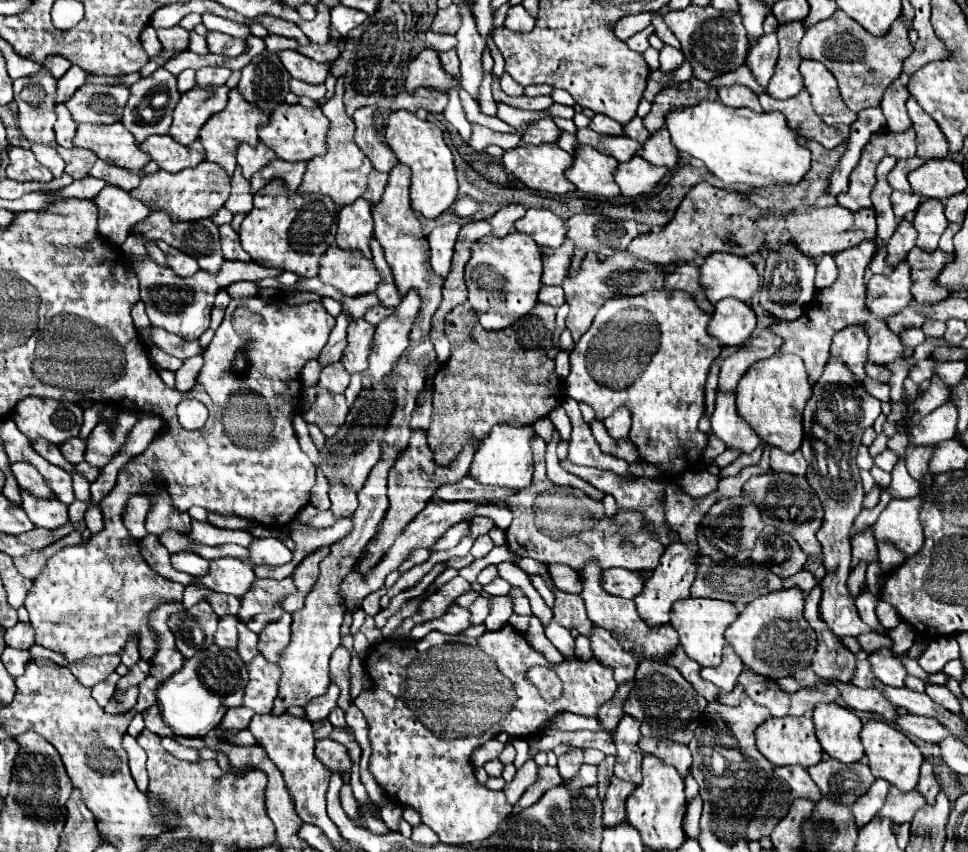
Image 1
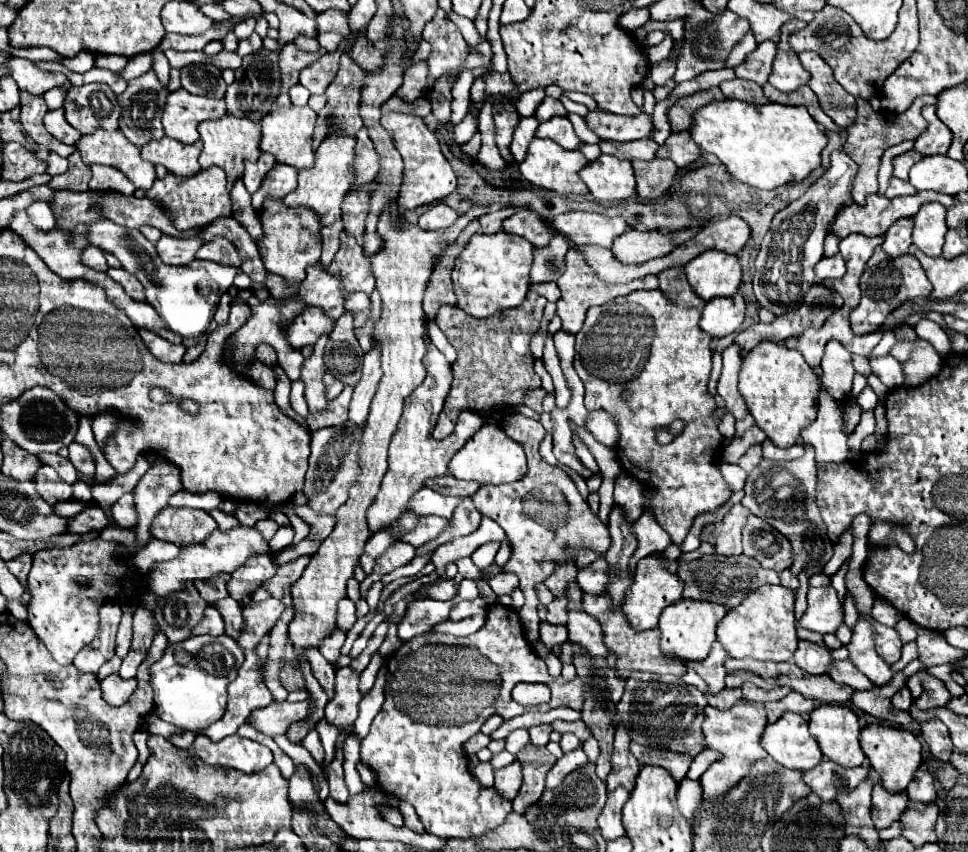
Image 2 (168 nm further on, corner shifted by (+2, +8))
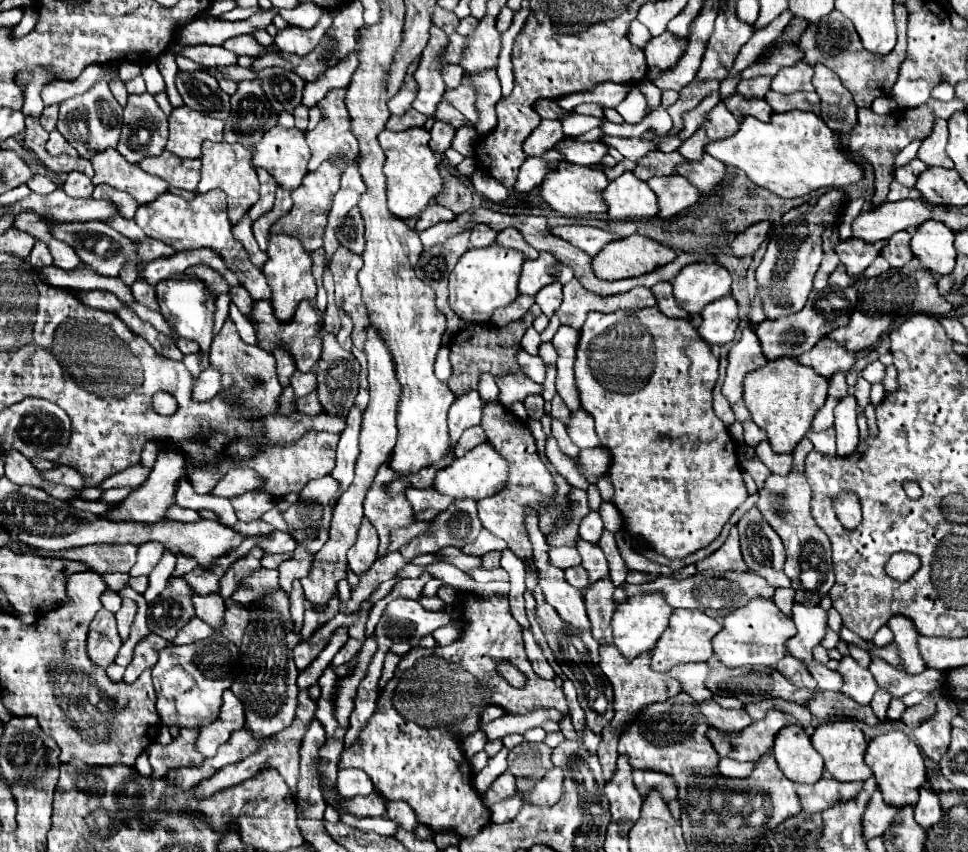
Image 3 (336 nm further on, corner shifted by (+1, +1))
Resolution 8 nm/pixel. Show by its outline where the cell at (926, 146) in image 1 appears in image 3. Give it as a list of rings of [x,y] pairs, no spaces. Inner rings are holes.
[[[936,120],[932,134],[922,142],[918,150],[918,158],[926,162],[926,166],[942,166],[952,168],[952,160],[946,154],[946,142],[948,142],[948,124],[946,120]]]

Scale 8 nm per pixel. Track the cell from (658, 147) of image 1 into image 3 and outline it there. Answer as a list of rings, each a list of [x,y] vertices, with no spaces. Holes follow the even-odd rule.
[[[704,154],[698,162],[686,162],[678,166],[678,174],[684,176],[702,194],[710,194],[726,176],[726,164],[718,162],[710,154]]]

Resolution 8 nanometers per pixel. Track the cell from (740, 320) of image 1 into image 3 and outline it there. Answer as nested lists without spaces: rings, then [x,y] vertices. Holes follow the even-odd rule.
[[[732,296],[710,302],[702,312],[702,324],[698,326],[698,334],[708,344],[728,344],[736,336],[738,328],[738,304]]]

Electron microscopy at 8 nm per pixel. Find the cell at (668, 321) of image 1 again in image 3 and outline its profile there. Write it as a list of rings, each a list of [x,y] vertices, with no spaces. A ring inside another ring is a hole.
[[[656,306],[652,308],[642,308],[638,312],[624,312],[618,310],[616,314],[588,314],[588,320],[584,322],[580,330],[580,342],[578,342],[578,352],[576,352],[576,386],[580,392],[580,402],[582,408],[594,418],[594,430],[600,438],[600,446],[608,448],[610,452],[610,468],[608,474],[612,478],[614,486],[614,500],[612,504],[620,510],[622,514],[622,526],[632,538],[640,538],[646,542],[648,548],[654,552],[666,556],[666,558],[684,558],[688,554],[698,552],[700,548],[706,548],[710,542],[716,540],[720,534],[722,526],[728,522],[732,512],[748,498],[746,484],[742,480],[740,472],[740,462],[738,462],[738,444],[730,436],[728,428],[716,418],[712,410],[712,388],[718,380],[718,358],[710,352],[710,346],[702,342],[700,334],[688,320],[674,320],[666,318]]]

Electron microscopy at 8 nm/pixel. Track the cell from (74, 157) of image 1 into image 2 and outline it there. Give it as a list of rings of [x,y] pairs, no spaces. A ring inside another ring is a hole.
[[[75,149],[69,157],[69,169],[63,175],[55,175],[49,181],[49,187],[53,189],[77,189],[77,191],[85,191],[87,183],[91,179],[91,169],[87,163],[83,163],[79,151]]]

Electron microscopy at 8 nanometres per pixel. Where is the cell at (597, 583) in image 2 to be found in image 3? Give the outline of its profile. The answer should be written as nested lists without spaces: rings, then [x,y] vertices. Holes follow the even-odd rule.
[[[574,566],[574,568],[568,568],[566,570],[566,582],[578,590],[586,588],[588,586],[588,574],[582,566]]]

